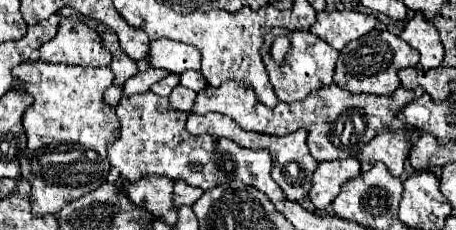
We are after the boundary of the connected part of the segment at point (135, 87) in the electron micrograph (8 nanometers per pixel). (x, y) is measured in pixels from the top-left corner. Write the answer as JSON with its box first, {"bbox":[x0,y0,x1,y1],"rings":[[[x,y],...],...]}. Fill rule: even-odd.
{"bbox":[124,67,168,97],"rings":[[[148,67],[144,71],[138,71],[132,79],[128,79],[124,83],[124,95],[130,97],[130,95],[136,95],[136,93],[146,93],[154,83],[158,83],[166,75],[168,75],[168,71],[154,69],[154,67]]]}

